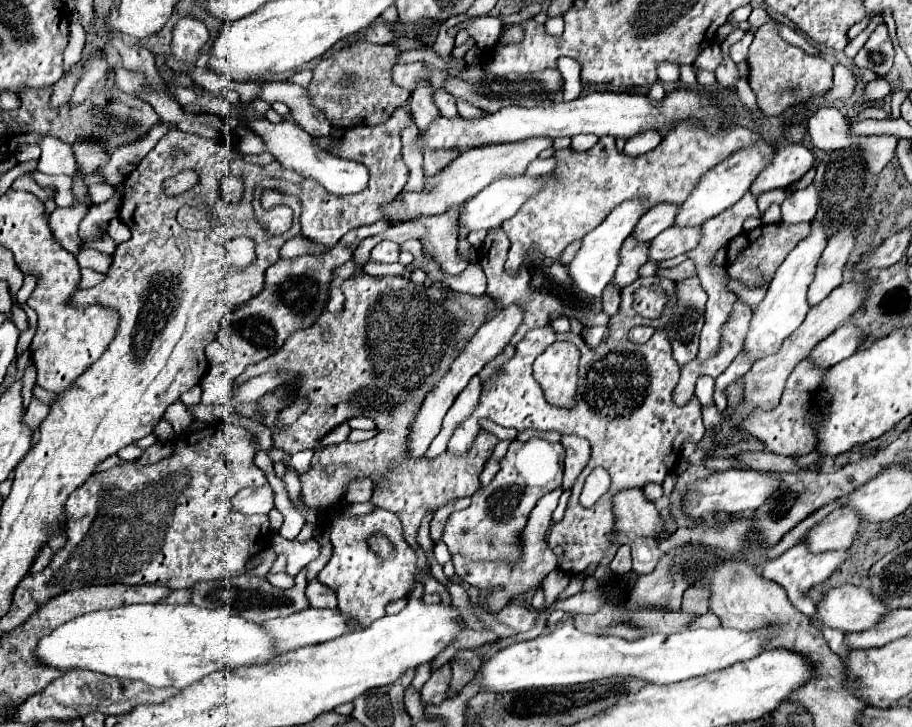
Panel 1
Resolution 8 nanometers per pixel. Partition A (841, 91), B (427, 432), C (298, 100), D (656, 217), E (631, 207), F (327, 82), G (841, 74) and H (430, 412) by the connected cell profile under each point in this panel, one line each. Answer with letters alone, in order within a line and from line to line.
A G
B H
C
D
E
F

